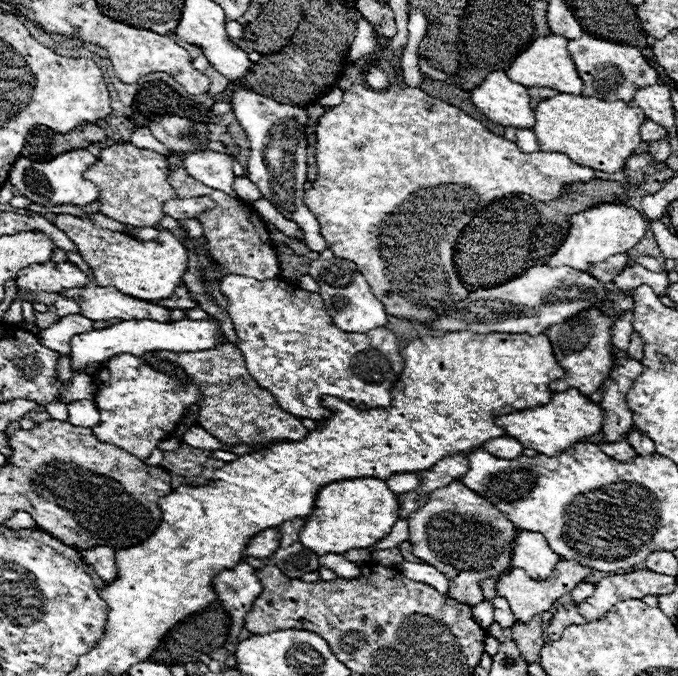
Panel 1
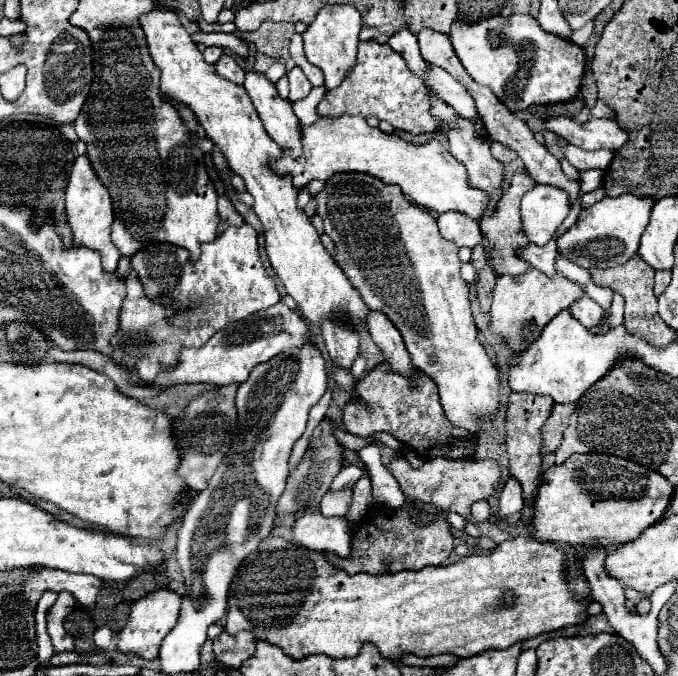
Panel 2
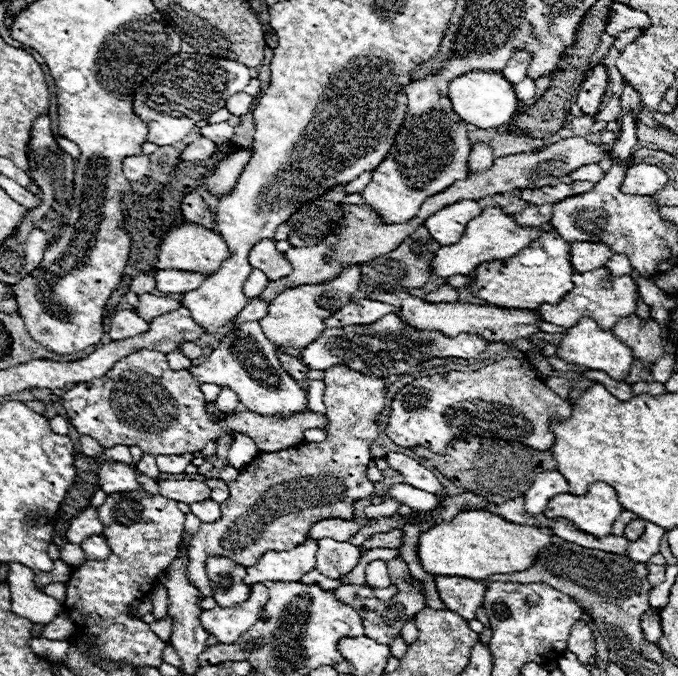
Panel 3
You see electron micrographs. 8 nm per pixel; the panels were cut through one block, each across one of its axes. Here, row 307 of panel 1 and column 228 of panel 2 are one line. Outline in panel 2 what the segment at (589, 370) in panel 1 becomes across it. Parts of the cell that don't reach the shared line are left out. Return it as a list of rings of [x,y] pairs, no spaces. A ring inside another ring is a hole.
[[[268,536],[268,540],[262,540],[260,548],[244,560],[238,576],[232,580],[224,630],[228,634],[248,630],[256,640],[280,646],[294,660],[302,660],[312,654],[352,658],[366,640],[374,642],[388,660],[398,660],[408,652],[416,656],[448,652],[468,658],[474,652],[510,648],[518,640],[524,642],[544,632],[582,624],[588,618],[586,610],[594,600],[578,600],[572,594],[566,564],[568,558],[564,550],[556,548],[556,544],[536,544],[536,540],[528,536],[518,536],[498,544],[488,554],[472,554],[450,566],[426,566],[422,570],[378,576],[350,576],[340,568],[332,568],[322,552],[308,550],[278,536]],[[506,594],[512,594],[512,604],[506,602]]]

